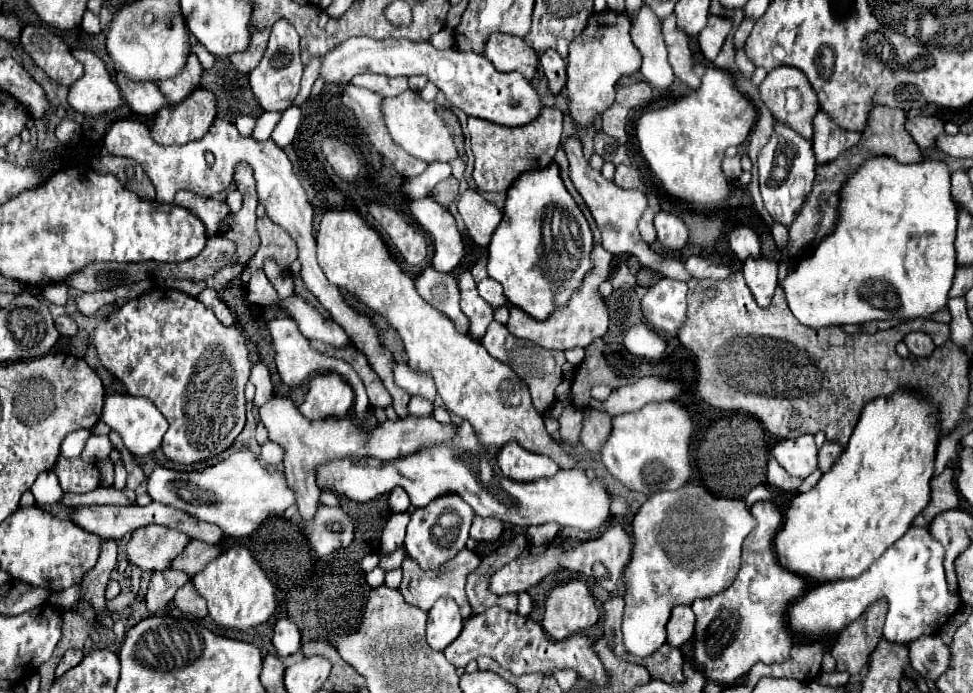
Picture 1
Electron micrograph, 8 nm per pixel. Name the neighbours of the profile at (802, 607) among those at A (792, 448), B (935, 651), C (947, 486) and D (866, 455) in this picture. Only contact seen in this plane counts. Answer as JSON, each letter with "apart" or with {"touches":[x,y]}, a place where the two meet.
{"A":"apart","B":{"touches":[921,637]},"C":{"touches":[919,526]},"D":{"touches":[868,568]}}

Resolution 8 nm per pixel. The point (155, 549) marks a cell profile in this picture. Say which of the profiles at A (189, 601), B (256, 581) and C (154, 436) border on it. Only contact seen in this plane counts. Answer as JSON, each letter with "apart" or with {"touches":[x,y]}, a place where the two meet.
{"A":"apart","B":"apart","C":"apart"}

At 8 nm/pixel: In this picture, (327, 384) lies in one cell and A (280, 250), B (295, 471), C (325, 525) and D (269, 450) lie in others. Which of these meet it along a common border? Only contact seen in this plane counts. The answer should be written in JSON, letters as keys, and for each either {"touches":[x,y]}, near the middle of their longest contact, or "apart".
{"A":"apart","B":{"touches":[319,419]},"C":"apart","D":"apart"}

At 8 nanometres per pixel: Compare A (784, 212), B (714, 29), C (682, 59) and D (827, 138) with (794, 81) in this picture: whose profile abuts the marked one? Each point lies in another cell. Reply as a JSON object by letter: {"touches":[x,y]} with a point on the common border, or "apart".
{"A":{"touches":[793,130]},"B":"apart","C":"apart","D":{"touches":[812,125]}}

